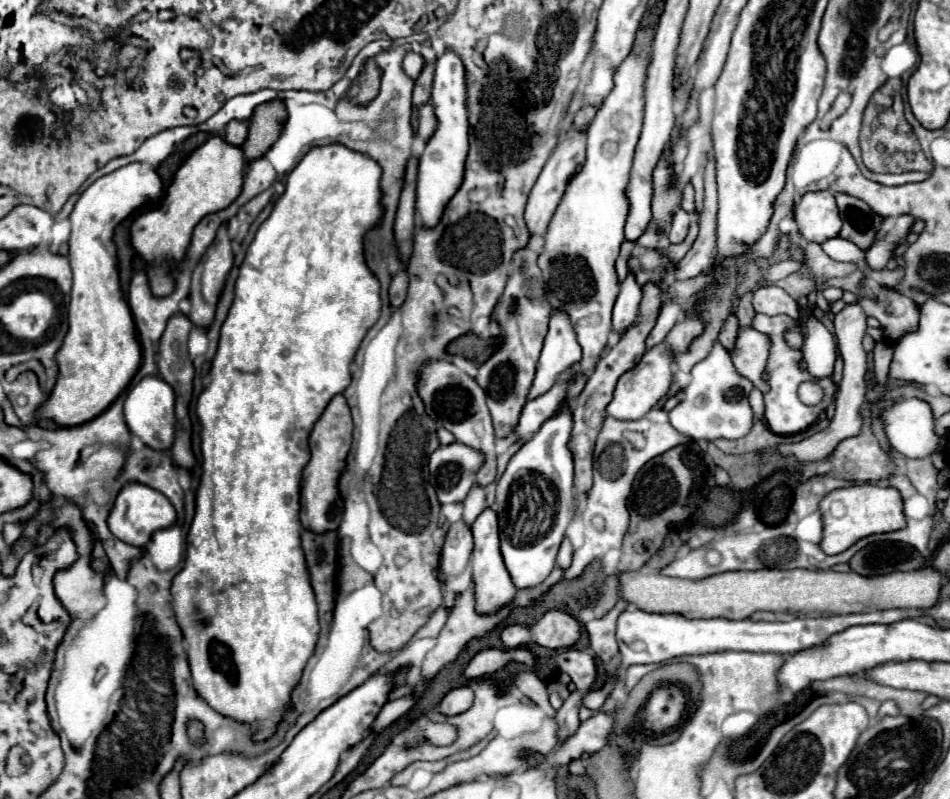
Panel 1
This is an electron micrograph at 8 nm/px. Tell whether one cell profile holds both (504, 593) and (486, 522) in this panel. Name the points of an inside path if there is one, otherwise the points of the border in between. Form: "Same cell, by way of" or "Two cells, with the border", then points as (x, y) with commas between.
Same cell, by way of (499, 574), (493, 534)

